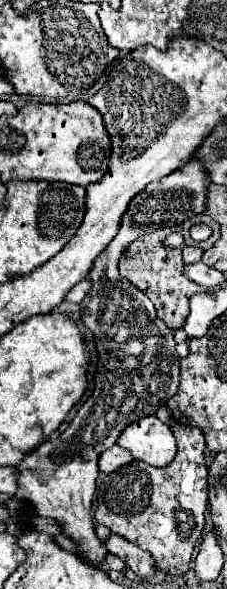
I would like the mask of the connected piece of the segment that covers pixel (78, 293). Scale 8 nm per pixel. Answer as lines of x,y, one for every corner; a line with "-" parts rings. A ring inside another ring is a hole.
85,277
83,281
79,281
69,293
67,293
67,301
73,301
73,303
81,303
83,301
83,297
89,293
89,287
91,287
91,283
89,283
89,277

